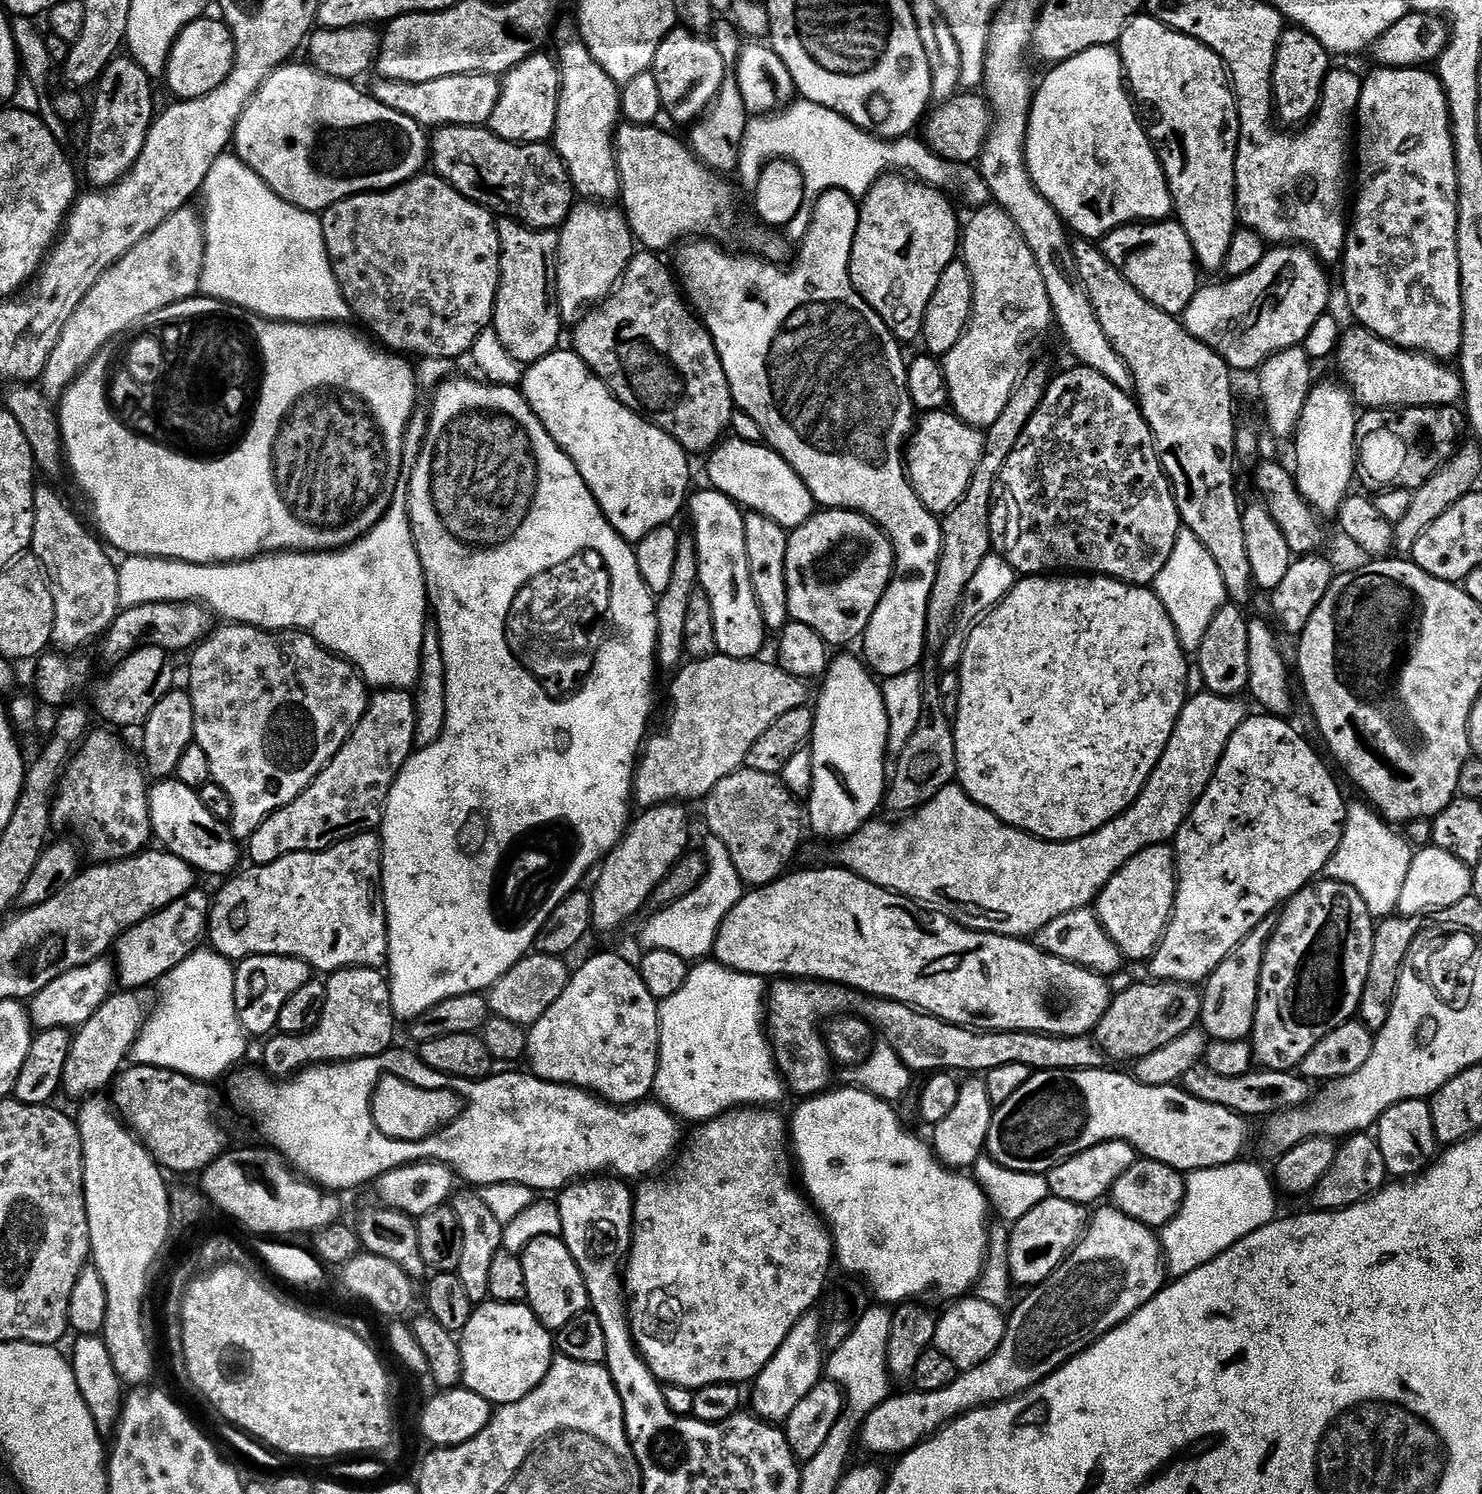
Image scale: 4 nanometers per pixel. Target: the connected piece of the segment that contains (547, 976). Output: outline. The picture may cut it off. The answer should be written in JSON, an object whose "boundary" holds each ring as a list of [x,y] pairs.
{"boundary":[[[525,955],[496,984],[492,985],[486,999],[493,1017],[508,1019],[512,1023],[531,1026],[558,1002],[562,990],[566,990],[570,968],[559,955]]]}

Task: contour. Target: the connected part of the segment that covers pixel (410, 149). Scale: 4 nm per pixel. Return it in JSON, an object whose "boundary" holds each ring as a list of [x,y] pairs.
{"boundary":[[[285,62],[269,73],[260,83],[260,88],[253,92],[252,97],[248,100],[248,105],[242,110],[236,122],[235,131],[232,133],[231,143],[234,145],[236,157],[246,166],[250,166],[250,170],[258,173],[262,182],[266,182],[266,186],[270,186],[270,190],[274,194],[278,194],[287,204],[301,208],[303,212],[322,214],[331,204],[346,196],[355,196],[357,192],[383,192],[384,189],[404,184],[405,181],[412,180],[425,171],[430,160],[430,136],[417,120],[406,118],[406,114],[398,114],[398,110],[390,110],[390,106],[378,102],[375,96],[367,91],[364,91],[365,93],[359,92],[354,86],[355,83],[336,80],[334,77],[326,75],[325,72],[321,72],[319,68],[309,66],[307,63],[305,63],[306,65],[296,63]]]}

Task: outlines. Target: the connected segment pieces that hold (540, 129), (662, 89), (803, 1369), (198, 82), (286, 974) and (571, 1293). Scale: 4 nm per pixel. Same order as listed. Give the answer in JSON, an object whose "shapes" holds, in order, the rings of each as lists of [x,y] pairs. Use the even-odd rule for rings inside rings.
{"shapes":[[[[529,54],[503,73],[500,97],[486,127],[498,138],[515,144],[543,144],[553,139],[556,131],[556,97],[558,68],[544,56]]],[[[677,26],[667,32],[656,45],[654,62],[650,71],[658,86],[663,111],[676,124],[699,121],[716,101],[720,89],[725,87],[724,56],[715,48],[711,39],[697,34],[684,26]]],[[[819,1311],[807,1312],[802,1319],[786,1334],[782,1346],[766,1362],[763,1370],[757,1374],[752,1388],[751,1411],[761,1420],[769,1422],[787,1421],[790,1414],[794,1414],[794,1406],[814,1390],[814,1386],[822,1383],[826,1372],[826,1324],[820,1321]]],[[[201,18],[185,26],[178,33],[168,55],[166,81],[173,97],[181,100],[193,100],[199,96],[210,94],[230,74],[232,63],[236,57],[236,43],[232,40],[232,32],[223,19],[208,20]]],[[[248,956],[235,965],[236,969],[236,1009],[240,1021],[249,1037],[267,1037],[277,1031],[278,1014],[286,1006],[290,994],[302,990],[306,982],[314,979],[314,969],[297,956]]],[[[542,1235],[532,1239],[520,1253],[526,1277],[526,1303],[544,1328],[557,1332],[590,1306],[588,1287],[573,1255],[561,1237]]]]}

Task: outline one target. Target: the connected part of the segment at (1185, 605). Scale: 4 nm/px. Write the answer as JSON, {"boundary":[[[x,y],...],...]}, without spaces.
{"boundary":[[[1182,530],[1178,534],[1168,561],[1156,576],[1154,591],[1162,606],[1166,606],[1170,622],[1174,622],[1185,653],[1199,652],[1214,614],[1218,614],[1220,607],[1228,600],[1228,591],[1222,582],[1222,570],[1218,570],[1218,562],[1210,558],[1210,550],[1202,546],[1193,532]]]}

